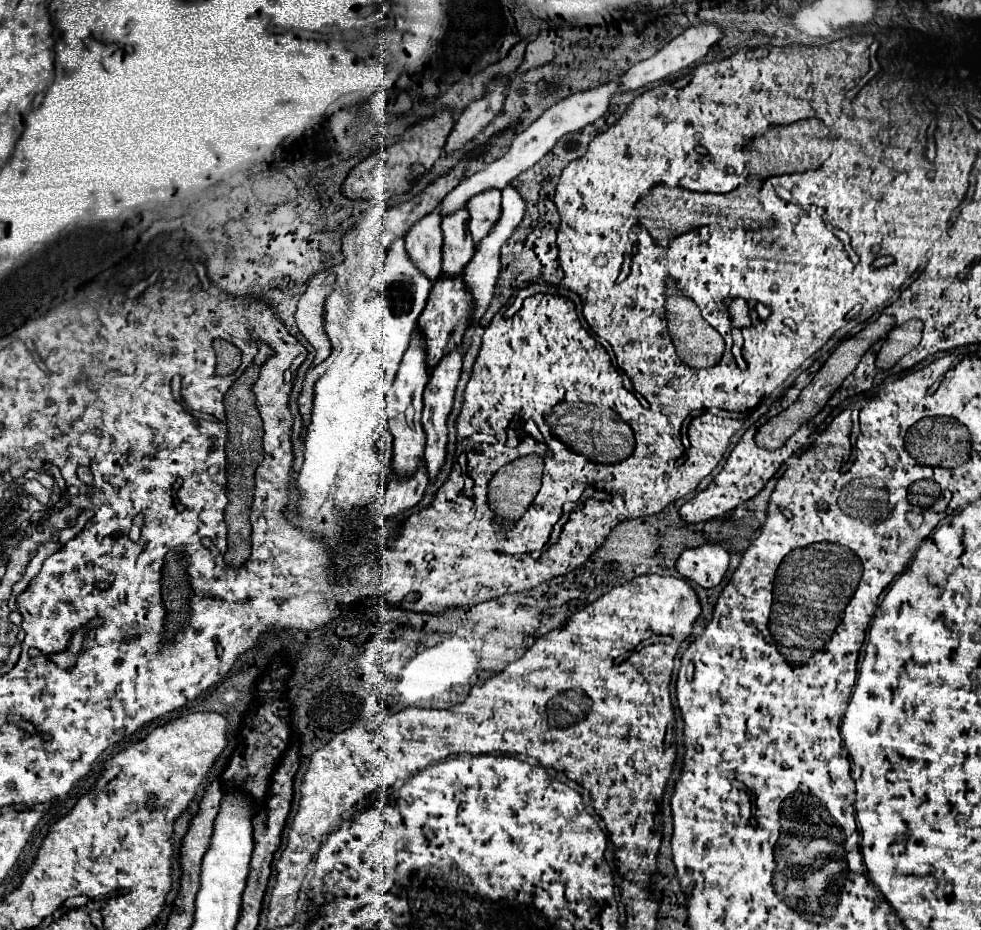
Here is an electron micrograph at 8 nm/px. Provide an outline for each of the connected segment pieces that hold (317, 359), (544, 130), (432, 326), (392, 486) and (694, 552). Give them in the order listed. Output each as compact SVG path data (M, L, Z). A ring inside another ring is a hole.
M330 268L330 278L312 278L308 284L308 290L302 294L300 302L298 302L298 310L296 310L296 324L300 328L300 332L308 340L314 350L314 362L310 368L318 366L322 360L326 360L330 356L330 340L324 332L324 302L328 298L328 294L334 288L334 280L336 280L336 272L334 268Z
M610 82L610 84L604 84L604 86L598 86L594 90L586 90L586 92L578 92L578 94L572 94L560 102L556 102L554 106L550 106L530 128L526 128L524 132L518 134L518 138L514 138L510 150L494 160L492 164L488 164L484 170L476 172L474 176L462 180L450 194L446 194L446 198L442 200L442 216L444 214L454 214L454 210L462 210L466 208L466 204L470 202L470 198L474 194L480 194L482 190L504 190L506 186L512 184L514 178L518 178L518 174L534 168L554 146L556 142L568 134L568 132L576 132L576 130L582 130L584 126L592 124L594 120L598 120L606 110L608 110L608 102L610 98L618 92L618 82Z
M440 276L434 282L430 298L418 318L418 330L422 330L422 338L426 342L426 366L430 366L430 370L438 364L438 358L442 358L442 354L450 354L454 346L462 344L462 334L470 324L470 310L472 310L472 298L466 290L462 276L460 278Z
M424 462L420 464L418 472L408 480L400 482L394 474L390 474L384 484L384 494L386 494L386 502L382 504L384 518L394 518L404 510L414 508L422 500L426 486L428 486L428 480L426 480Z
M704 544L684 550L676 560L676 570L682 578L702 586L714 588L722 582L730 564L730 554L718 544Z

